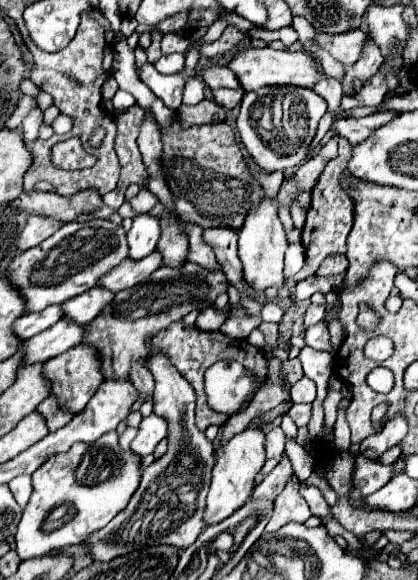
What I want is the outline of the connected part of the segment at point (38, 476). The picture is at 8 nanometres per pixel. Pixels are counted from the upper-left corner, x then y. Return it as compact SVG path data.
M116 431L102 435L92 445L76 443L70 451L54 455L32 473L34 491L16 533L18 555L22 559L32 559L46 555L52 549L68 547L64 543L84 543L84 539L126 509L140 485L140 477L142 457L132 453L132 449L120 449Z

